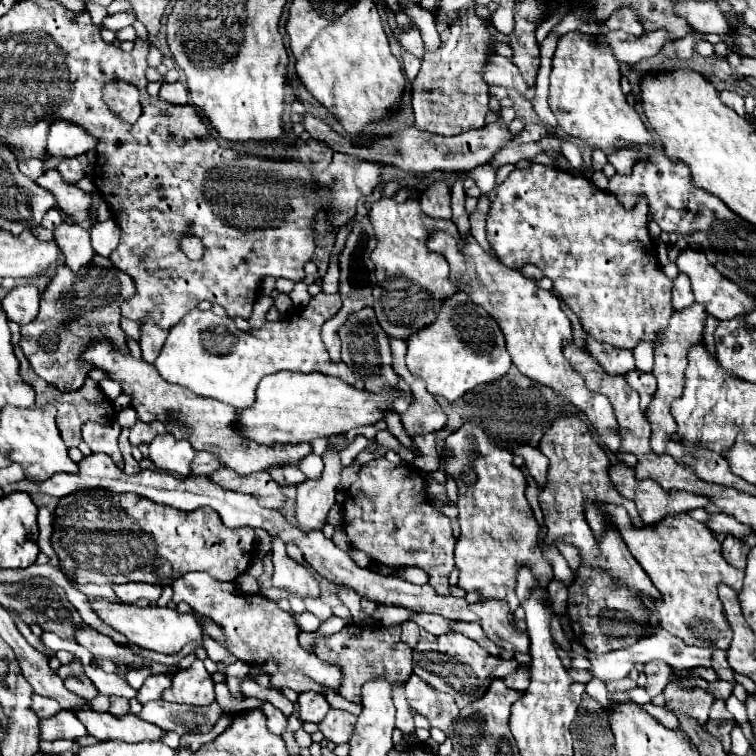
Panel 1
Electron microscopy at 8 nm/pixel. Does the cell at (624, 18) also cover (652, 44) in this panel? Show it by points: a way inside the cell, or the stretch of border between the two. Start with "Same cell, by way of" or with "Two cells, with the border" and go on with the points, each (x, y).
Two cells, with the border (610, 31), (624, 31), (633, 34), (633, 37), (638, 37), (641, 36), (646, 31), (646, 29)

